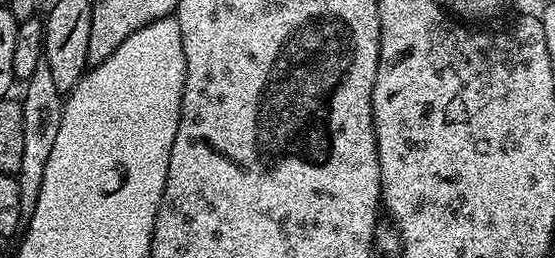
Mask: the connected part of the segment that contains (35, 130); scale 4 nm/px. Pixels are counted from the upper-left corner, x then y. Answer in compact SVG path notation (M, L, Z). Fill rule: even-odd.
M46 59L37 61L37 69L33 69L33 77L25 80L27 87L21 94L25 122L21 130L25 133L25 150L21 153L21 169L18 173L21 189L21 213L30 217L37 205L37 193L41 191L41 177L45 177L45 164L49 161L49 153L57 141L57 132L61 129L61 113L65 109L65 95L53 85L53 77L49 74Z

